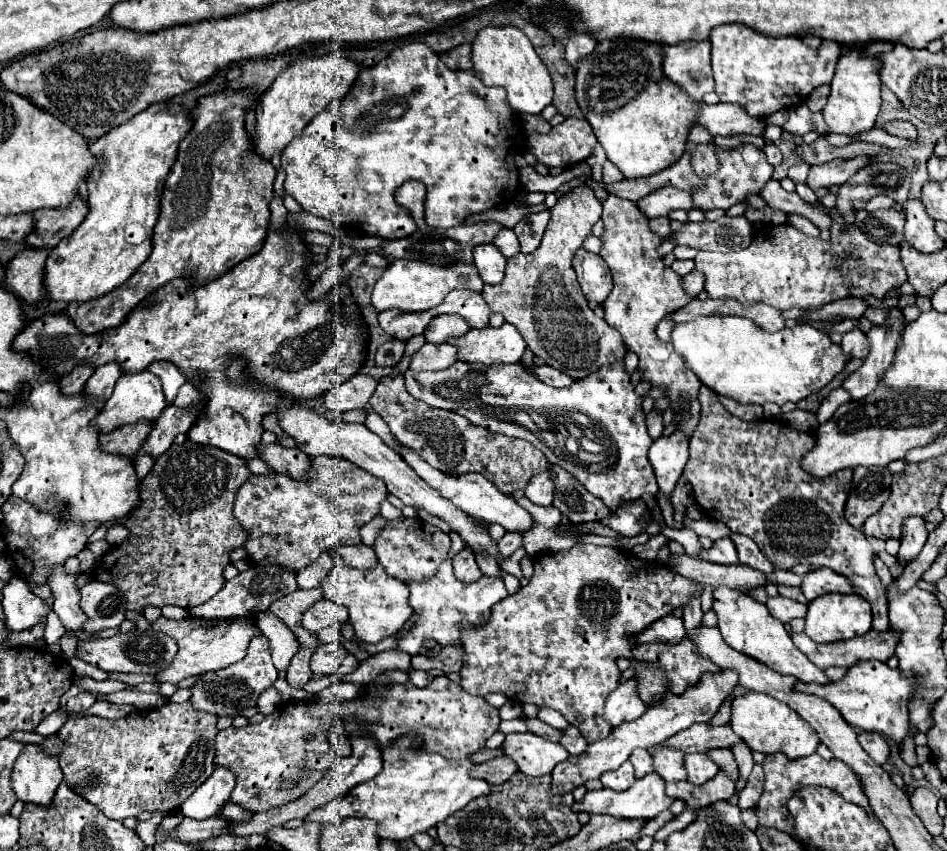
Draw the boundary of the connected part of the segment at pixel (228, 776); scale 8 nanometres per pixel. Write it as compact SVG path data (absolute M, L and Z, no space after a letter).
M215 768L213 774L191 794L183 806L181 812L187 818L205 820L217 814L217 810L229 800L231 790L235 788L235 774L229 768Z

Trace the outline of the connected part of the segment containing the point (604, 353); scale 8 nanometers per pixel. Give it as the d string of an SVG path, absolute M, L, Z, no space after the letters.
M585 184L577 186L575 190L571 190L563 198L559 198L557 206L551 210L551 220L547 224L547 232L543 234L539 248L531 254L517 254L517 256L509 258L503 282L497 286L485 286L481 292L485 302L489 304L489 308L493 312L503 314L505 320L521 332L529 350L535 356L541 356L549 366L553 366L577 380L589 376L591 372L597 372L597 368L601 368L605 364L621 362L627 352L621 334L615 328L607 326L603 318L597 318L595 312L587 306L587 300L579 288L579 282L575 278L575 270L571 264L575 252L583 246L585 238L591 234L593 224L599 218L601 218L601 202L595 198L593 190Z

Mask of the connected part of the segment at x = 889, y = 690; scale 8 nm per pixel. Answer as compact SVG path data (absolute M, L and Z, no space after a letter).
M879 660L861 662L861 664L851 666L847 670L847 676L839 682L829 682L829 684L797 682L795 688L801 692L811 692L819 698L825 698L841 712L841 716L851 726L857 726L857 728L867 730L867 732L875 730L875 732L891 738L893 742L897 742L897 746L901 746L901 742L907 736L917 734L917 730L909 722L909 708L907 706L919 688L919 680L915 676L903 676L899 668L893 670L885 662L879 662Z

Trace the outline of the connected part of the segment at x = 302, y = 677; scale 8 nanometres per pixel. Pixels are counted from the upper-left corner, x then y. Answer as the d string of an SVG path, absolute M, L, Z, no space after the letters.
M299 648L299 652L293 656L293 660L287 668L287 682L293 688L303 688L309 682L309 678L311 678L311 670L309 670L311 654L313 654L313 650Z

